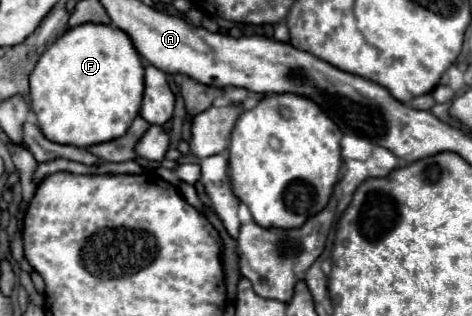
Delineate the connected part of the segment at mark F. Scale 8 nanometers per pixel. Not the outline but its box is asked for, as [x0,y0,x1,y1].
[31,23,145,147]

